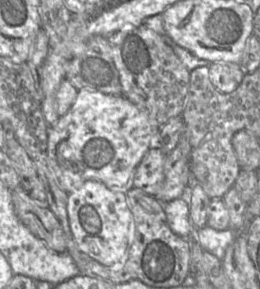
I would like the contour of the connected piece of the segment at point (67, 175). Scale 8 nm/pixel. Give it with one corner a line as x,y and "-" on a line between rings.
80,89
67,113
61,116
54,126
50,126
47,142
49,167
61,189
67,193
78,190
89,180
98,181
113,191
125,193
133,187
136,167
157,143
159,127
151,115
122,96

